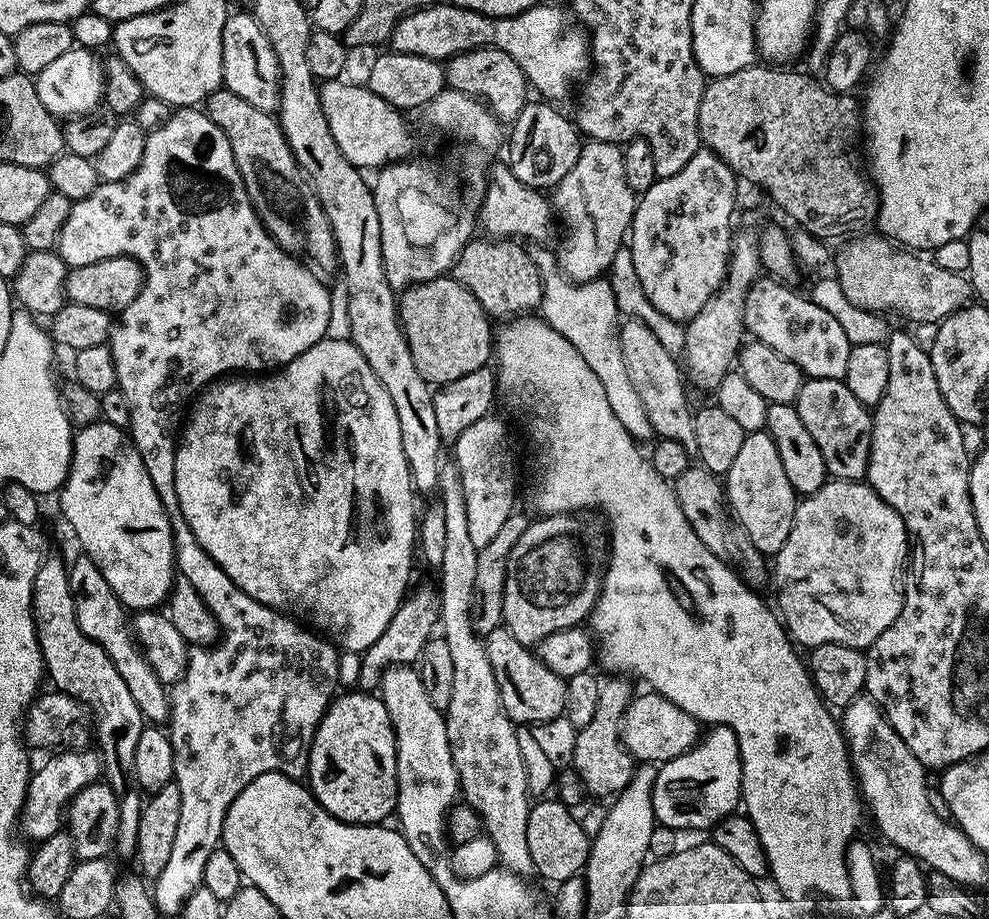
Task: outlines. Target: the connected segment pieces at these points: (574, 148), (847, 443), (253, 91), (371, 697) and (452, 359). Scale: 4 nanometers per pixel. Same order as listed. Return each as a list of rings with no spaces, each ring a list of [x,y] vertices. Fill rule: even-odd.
[[[529,102],[525,104],[522,114],[518,114],[518,118],[512,121],[510,131],[506,136],[506,152],[508,148],[506,163],[514,174],[514,178],[518,178],[518,182],[522,182],[531,188],[552,190],[555,189],[558,182],[562,182],[562,178],[566,178],[566,174],[570,174],[570,170],[574,170],[574,162],[578,162],[578,154],[582,147],[582,136],[575,123],[569,117],[567,120],[556,109],[559,107],[548,102],[539,103]]]
[[[808,378],[798,390],[795,406],[798,418],[802,418],[814,442],[818,442],[822,458],[826,458],[829,477],[863,481],[868,474],[872,441],[872,412],[869,405],[858,402],[843,380]]]
[[[244,11],[231,13],[223,27],[222,72],[223,87],[258,106],[258,110],[275,113],[280,107],[280,71],[277,56],[269,39],[252,13]]]
[[[368,690],[355,691],[348,692],[345,696],[337,695],[329,704],[327,712],[320,720],[320,725],[316,727],[316,733],[312,739],[312,748],[308,751],[306,784],[312,793],[312,797],[334,818],[338,818],[347,824],[384,824],[387,821],[387,816],[391,817],[396,810],[396,739],[390,722],[390,714],[386,714],[386,706],[380,701],[379,695]]]
[[[445,274],[427,280],[421,284],[413,284],[399,293],[400,329],[404,331],[406,342],[410,346],[410,354],[414,358],[414,366],[418,366],[418,374],[433,386],[449,384],[466,374],[474,374],[474,370],[485,367],[494,356],[494,324],[487,312],[482,310],[478,298],[466,290],[451,275]]]

